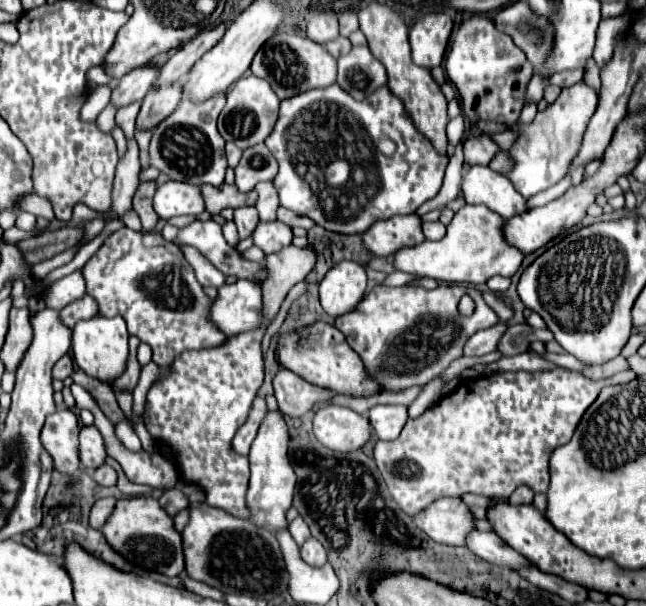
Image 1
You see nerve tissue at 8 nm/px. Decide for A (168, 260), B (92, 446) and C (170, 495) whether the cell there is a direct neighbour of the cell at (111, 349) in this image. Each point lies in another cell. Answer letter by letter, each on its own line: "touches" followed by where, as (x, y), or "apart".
A: touches (120, 316)
B: apart
C: apart

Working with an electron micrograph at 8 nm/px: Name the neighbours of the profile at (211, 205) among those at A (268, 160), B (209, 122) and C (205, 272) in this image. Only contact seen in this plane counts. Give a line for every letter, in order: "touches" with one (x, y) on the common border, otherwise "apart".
A: touches (241, 190)
B: touches (211, 184)
C: apart

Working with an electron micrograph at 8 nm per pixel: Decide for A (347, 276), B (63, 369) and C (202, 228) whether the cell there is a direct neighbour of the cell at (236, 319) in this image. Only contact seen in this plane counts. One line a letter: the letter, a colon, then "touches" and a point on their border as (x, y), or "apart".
A: apart
B: apart
C: touches (246, 278)

